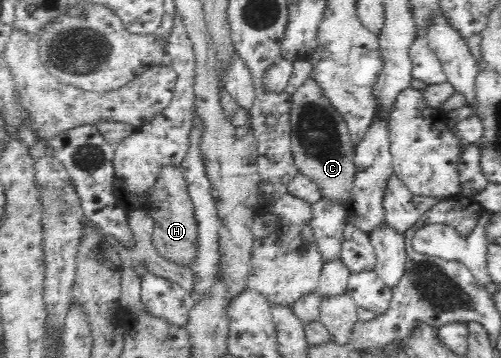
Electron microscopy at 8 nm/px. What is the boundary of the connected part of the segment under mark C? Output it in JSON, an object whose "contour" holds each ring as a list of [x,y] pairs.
{"contour":[[[312,75],[292,94],[291,105],[290,138],[294,162],[299,173],[306,175],[319,186],[323,198],[344,205],[350,196],[356,172],[356,148],[352,144],[345,118],[331,106],[329,98],[325,97],[321,86]]]}

